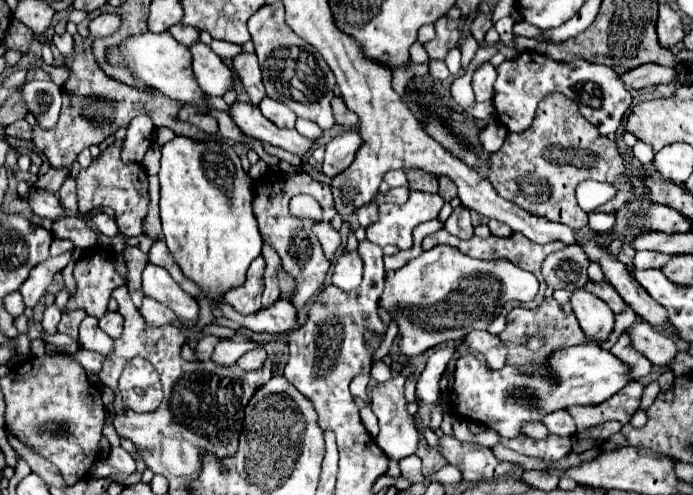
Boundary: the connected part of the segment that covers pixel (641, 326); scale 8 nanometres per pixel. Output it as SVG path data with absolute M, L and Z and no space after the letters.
M636 321L630 327L630 339L632 339L632 347L640 351L654 365L668 367L672 357L676 355L674 339L670 339L660 331L654 331L654 327L644 321Z

